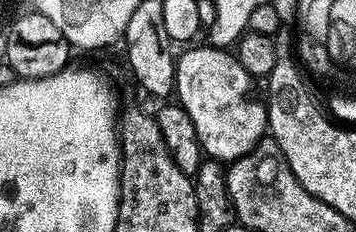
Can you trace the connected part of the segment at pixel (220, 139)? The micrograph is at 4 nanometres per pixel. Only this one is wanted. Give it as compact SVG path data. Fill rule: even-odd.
M190 45L185 48L186 51L182 56L180 54L176 59L176 70L174 72L174 86L176 88L176 97L177 102L181 104L184 110L187 111L188 115L192 119L192 123L195 125L196 129L196 137L198 138L198 143L203 152L209 158L217 159L219 161L233 161L239 159L241 155L246 155L250 152L253 147L260 142L261 139L267 134L268 124L266 122L266 105L265 102L260 98L258 100L258 95L254 92L254 84L255 80L246 71L244 65L241 64L240 60L238 60L237 54L231 53L229 50L220 48L220 47L211 47L209 45L203 45L203 47L194 47L198 45Z

